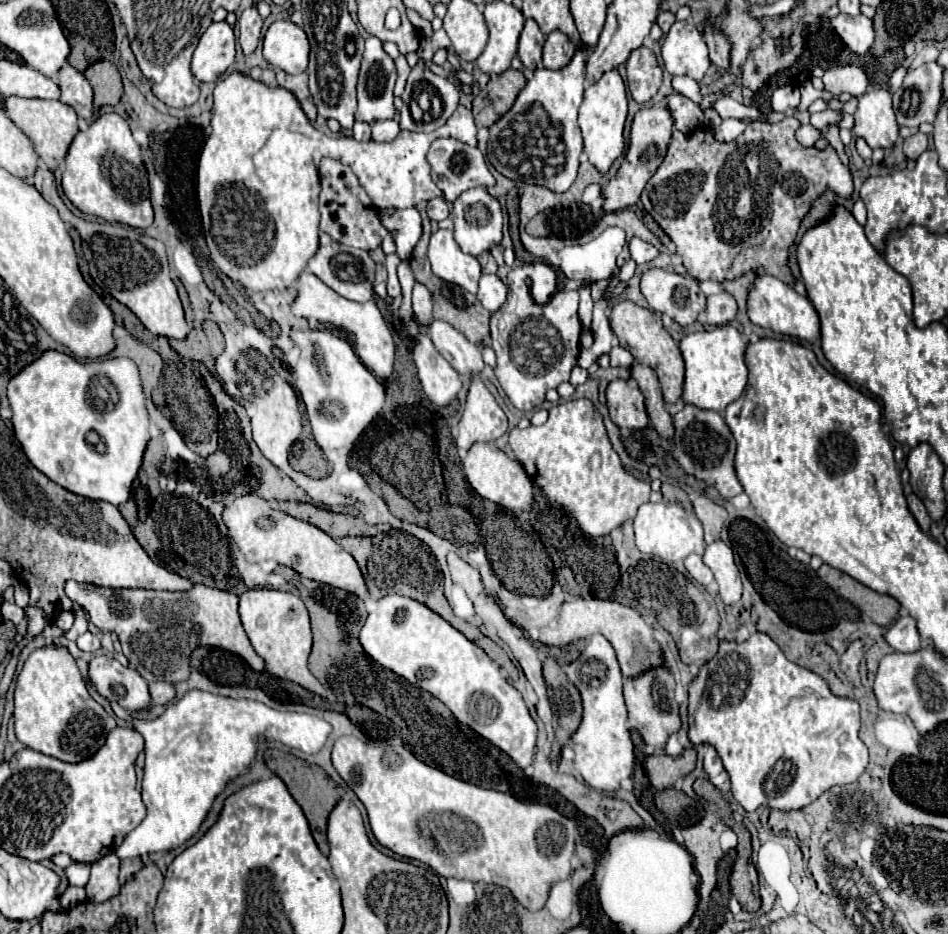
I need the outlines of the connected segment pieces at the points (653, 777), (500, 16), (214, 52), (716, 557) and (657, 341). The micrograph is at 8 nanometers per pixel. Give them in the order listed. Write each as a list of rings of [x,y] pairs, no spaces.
[[[685,749],[683,755],[675,759],[669,755],[651,755],[647,757],[649,781],[657,791],[673,787],[679,777],[685,777],[695,769],[695,761],[697,761],[695,749]]]
[[[491,1],[485,5],[485,21],[489,27],[489,43],[477,59],[477,67],[487,75],[501,75],[517,55],[517,41],[525,17],[513,5]]]
[[[225,21],[211,23],[193,53],[191,71],[197,81],[219,81],[235,59],[233,27]]]
[[[715,539],[703,553],[703,563],[713,571],[725,605],[735,605],[743,591],[739,569],[733,560],[733,551],[721,539]]]
[[[621,301],[621,303],[611,307],[609,323],[611,323],[611,329],[617,335],[621,347],[625,347],[639,363],[649,365],[657,373],[657,377],[661,381],[665,403],[673,403],[673,405],[679,403],[681,393],[683,393],[685,365],[683,365],[683,357],[681,357],[677,341],[663,327],[661,315],[657,315],[655,311],[643,309],[643,307],[635,305],[635,303],[631,303],[631,301]]]

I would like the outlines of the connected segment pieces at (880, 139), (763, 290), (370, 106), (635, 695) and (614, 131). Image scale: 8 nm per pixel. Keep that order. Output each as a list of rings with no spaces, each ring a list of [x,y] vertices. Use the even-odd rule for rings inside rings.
[[[881,89],[879,93],[865,93],[859,97],[853,117],[853,137],[865,139],[871,149],[891,149],[897,143],[899,127],[891,107],[889,91]]]
[[[757,277],[753,283],[753,289],[749,293],[749,317],[755,325],[761,325],[765,329],[771,329],[773,333],[807,341],[807,343],[817,343],[821,329],[819,329],[819,315],[813,307],[813,303],[805,297],[801,297],[797,291],[793,291],[789,285],[781,283],[775,277]]]
[[[369,37],[365,41],[365,55],[361,61],[361,71],[359,71],[359,83],[357,83],[359,109],[355,113],[355,119],[365,121],[365,123],[393,119],[393,115],[395,115],[395,107],[393,107],[395,81],[397,81],[397,69],[395,69],[393,59],[383,51],[383,43],[377,37]]]
[[[657,667],[649,669],[647,673],[639,675],[637,679],[625,679],[625,703],[629,711],[629,725],[637,729],[643,737],[643,741],[655,749],[663,749],[667,743],[667,737],[671,733],[677,733],[681,727],[679,717],[679,703],[675,701],[675,679],[669,667]]]
[[[609,71],[597,83],[585,89],[583,105],[579,109],[579,129],[585,141],[585,153],[589,157],[589,163],[601,175],[605,175],[611,169],[613,161],[621,157],[625,151],[625,137],[623,137],[625,119],[627,119],[627,95],[623,79],[619,77],[617,71]]]

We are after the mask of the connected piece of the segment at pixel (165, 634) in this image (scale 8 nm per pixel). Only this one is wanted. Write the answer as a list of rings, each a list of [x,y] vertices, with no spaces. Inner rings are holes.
[[[67,581],[65,593],[89,613],[89,619],[97,629],[117,633],[125,657],[149,683],[161,679],[167,683],[179,683],[189,679],[189,659],[199,645],[221,647],[241,655],[255,671],[265,669],[265,661],[255,653],[249,637],[243,631],[237,613],[239,597],[229,591],[219,591],[205,585],[193,585],[189,591],[175,593],[147,589],[105,589]]]

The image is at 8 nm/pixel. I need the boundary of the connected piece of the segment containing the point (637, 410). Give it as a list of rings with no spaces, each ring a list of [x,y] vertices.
[[[615,379],[607,387],[607,405],[613,423],[621,429],[641,431],[649,425],[649,415],[645,411],[645,399],[639,387]]]

